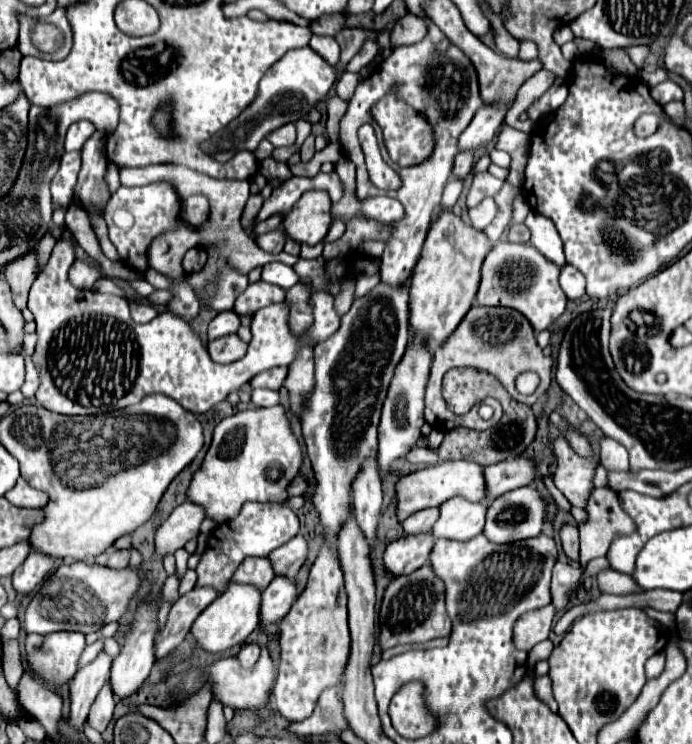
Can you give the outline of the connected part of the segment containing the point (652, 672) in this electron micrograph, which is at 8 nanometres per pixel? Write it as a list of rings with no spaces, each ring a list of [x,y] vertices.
[[[660,651],[658,655],[652,655],[652,657],[646,661],[646,677],[648,677],[648,679],[658,677],[658,675],[664,671],[664,661],[666,661],[664,651]]]

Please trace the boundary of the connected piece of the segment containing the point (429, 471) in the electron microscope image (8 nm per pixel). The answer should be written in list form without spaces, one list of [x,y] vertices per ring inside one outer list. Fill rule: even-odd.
[[[442,461],[432,467],[418,469],[410,475],[404,475],[396,483],[396,515],[398,521],[404,521],[408,515],[428,509],[428,507],[438,507],[446,499],[452,499],[454,495],[462,495],[464,499],[470,501],[484,501],[486,499],[486,485],[484,485],[484,467],[472,461]]]

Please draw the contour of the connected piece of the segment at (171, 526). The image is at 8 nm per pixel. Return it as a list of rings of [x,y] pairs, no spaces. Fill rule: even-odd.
[[[190,501],[182,503],[178,509],[174,509],[170,513],[170,517],[156,531],[154,551],[158,551],[158,557],[164,559],[166,555],[184,547],[186,541],[190,541],[192,537],[198,535],[202,521],[204,521],[202,507],[198,507]]]

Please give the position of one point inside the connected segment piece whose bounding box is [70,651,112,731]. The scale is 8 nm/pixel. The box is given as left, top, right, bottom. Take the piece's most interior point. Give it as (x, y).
(87, 683)

